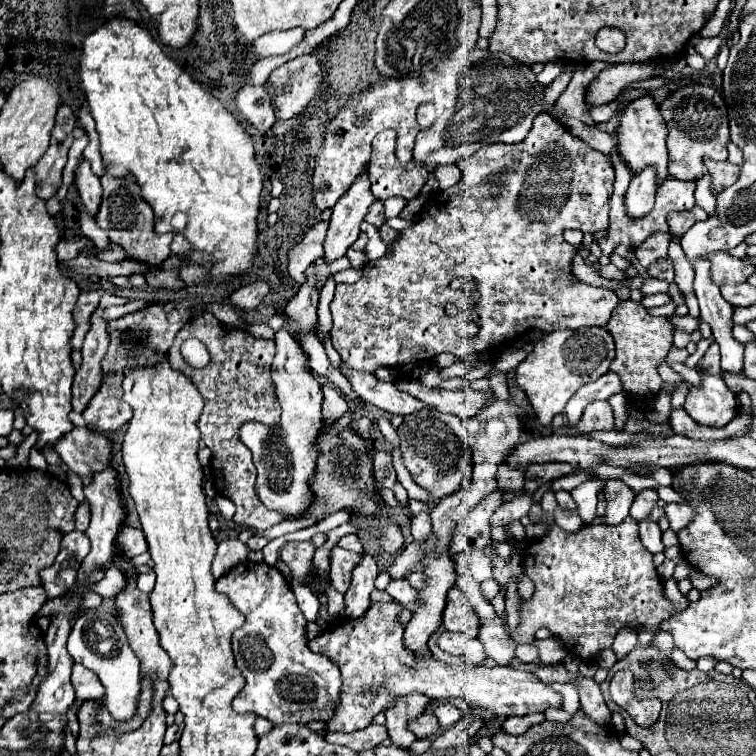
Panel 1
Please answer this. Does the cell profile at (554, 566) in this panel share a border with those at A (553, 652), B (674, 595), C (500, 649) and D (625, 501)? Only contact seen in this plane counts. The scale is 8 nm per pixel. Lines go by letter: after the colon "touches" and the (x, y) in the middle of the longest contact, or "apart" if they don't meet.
A: touches (562, 642)
B: touches (668, 598)
C: touches (513, 637)
D: touches (617, 523)

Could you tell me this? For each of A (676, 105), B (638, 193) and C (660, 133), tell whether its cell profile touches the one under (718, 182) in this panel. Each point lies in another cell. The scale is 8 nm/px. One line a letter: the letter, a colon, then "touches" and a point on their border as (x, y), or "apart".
A: touches (713, 161)
B: apart
C: apart

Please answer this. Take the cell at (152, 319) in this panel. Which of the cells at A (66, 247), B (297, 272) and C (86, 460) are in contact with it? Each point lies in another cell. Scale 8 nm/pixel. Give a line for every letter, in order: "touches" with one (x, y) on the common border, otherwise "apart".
A: apart
B: apart
C: touches (96, 430)

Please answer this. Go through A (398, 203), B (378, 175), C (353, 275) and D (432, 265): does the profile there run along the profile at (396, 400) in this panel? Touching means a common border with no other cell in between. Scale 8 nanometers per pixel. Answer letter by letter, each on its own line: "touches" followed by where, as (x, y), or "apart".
A: apart
B: apart
C: apart
D: touches (357, 369)

